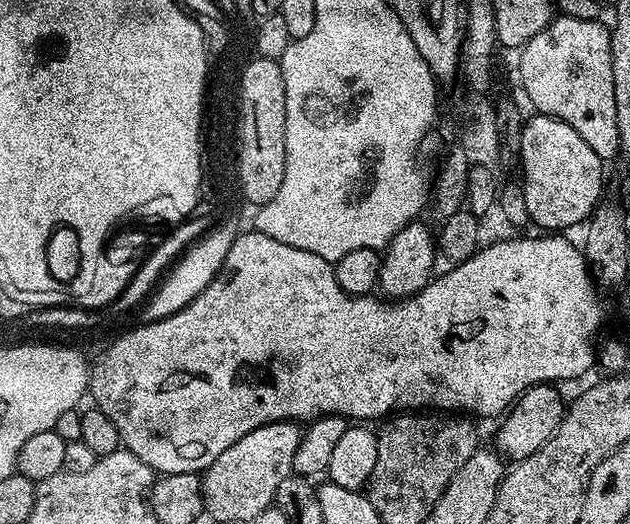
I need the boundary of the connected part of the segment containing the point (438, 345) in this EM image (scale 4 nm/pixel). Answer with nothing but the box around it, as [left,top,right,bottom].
[91,230,604,476]

